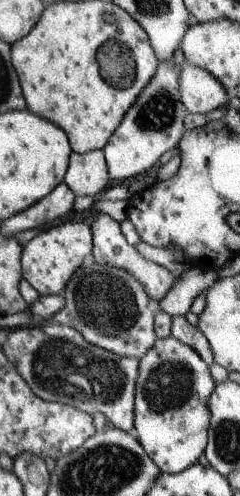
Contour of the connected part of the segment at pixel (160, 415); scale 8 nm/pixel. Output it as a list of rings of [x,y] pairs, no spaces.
[[[171,335],[155,339],[153,346],[139,359],[134,388],[132,432],[161,473],[177,474],[195,463],[204,452],[210,419],[208,398],[216,385],[207,368],[207,364],[192,348]]]

